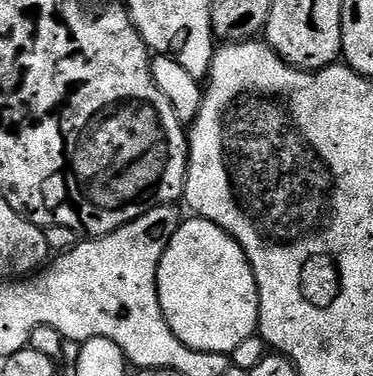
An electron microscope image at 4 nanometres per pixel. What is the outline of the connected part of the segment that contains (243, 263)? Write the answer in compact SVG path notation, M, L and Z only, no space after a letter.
M193 215L172 235L157 265L157 297L171 331L185 346L201 353L231 355L241 343L256 334L260 324L261 302L254 269L233 236L210 220Z

